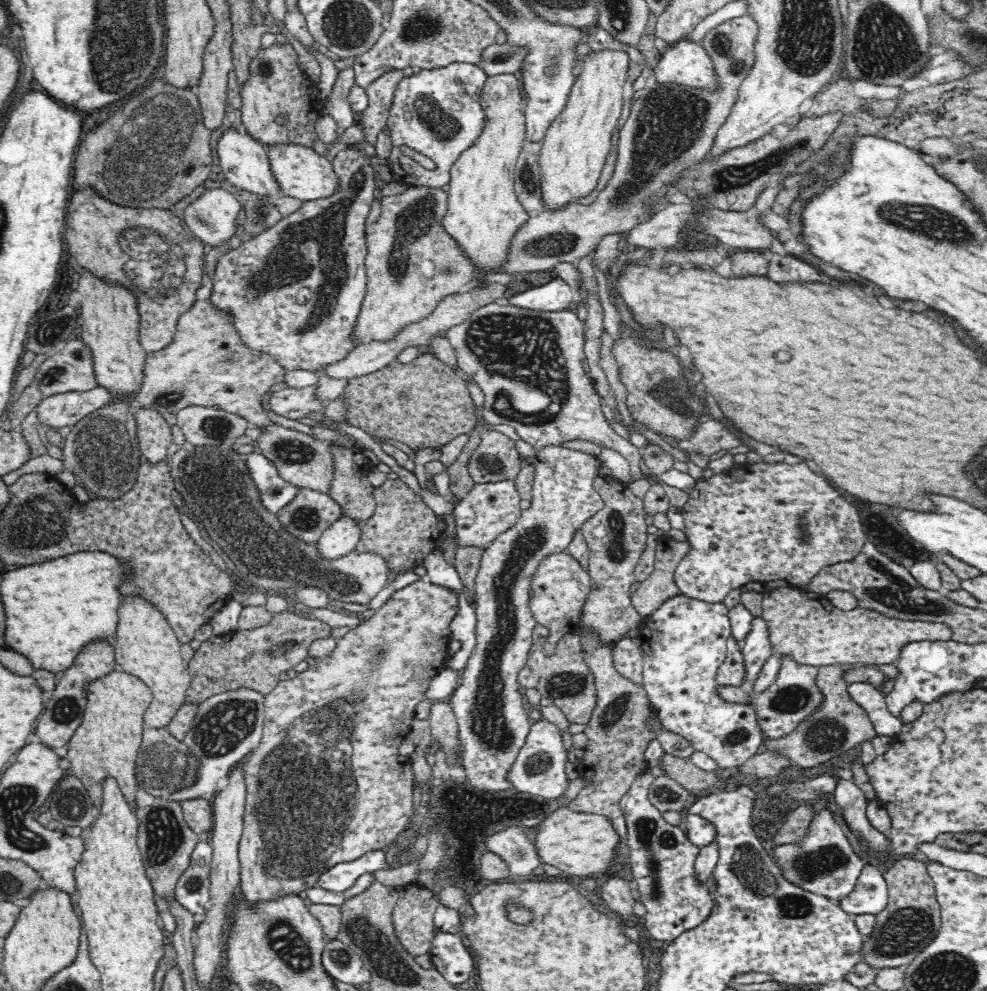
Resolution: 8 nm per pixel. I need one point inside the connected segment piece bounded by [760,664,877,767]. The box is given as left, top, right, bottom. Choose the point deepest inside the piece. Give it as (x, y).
(838, 724)

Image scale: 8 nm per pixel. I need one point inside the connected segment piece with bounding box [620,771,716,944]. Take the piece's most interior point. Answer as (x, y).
(662, 860)

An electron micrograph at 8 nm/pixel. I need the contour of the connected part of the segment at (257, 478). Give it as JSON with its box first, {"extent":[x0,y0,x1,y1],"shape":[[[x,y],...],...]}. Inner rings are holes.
{"extent":[245,453,299,516],"shape":[[[250,453],[246,456],[245,463],[248,473],[260,493],[262,507],[277,516],[281,508],[296,498],[299,488],[282,479],[278,475],[276,465],[266,459],[262,453]]]}

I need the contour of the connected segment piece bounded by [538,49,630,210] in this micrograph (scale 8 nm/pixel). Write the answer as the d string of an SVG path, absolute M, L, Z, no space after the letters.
M592 50L581 61L580 74L568 92L566 107L547 128L538 154L541 199L547 210L570 204L574 198L582 198L594 190L610 152L612 132L625 116L622 90L630 70L628 53Z

